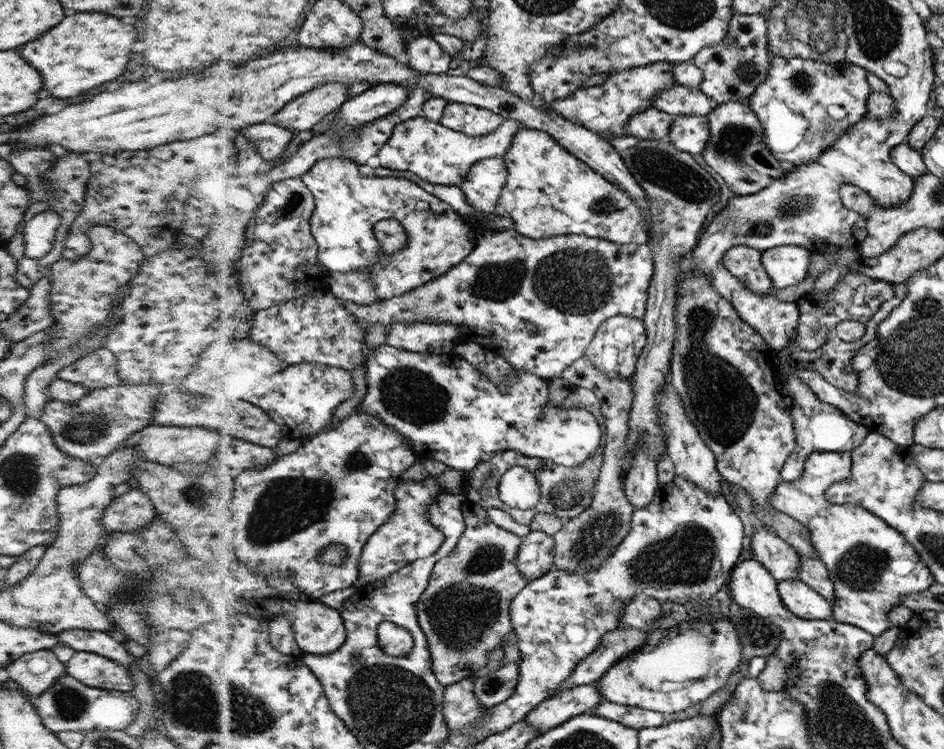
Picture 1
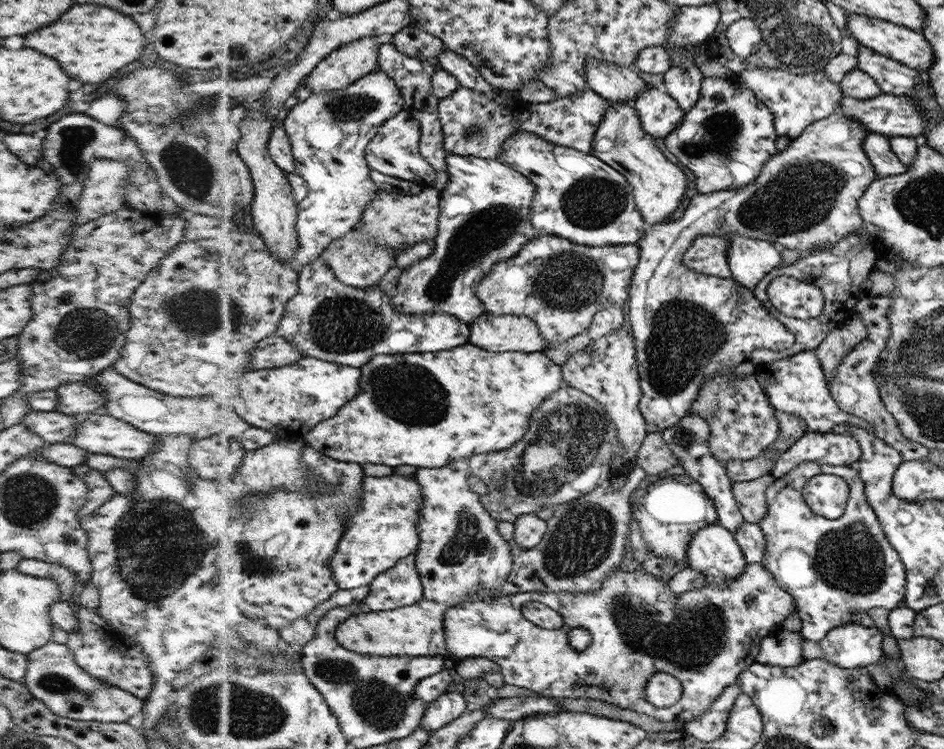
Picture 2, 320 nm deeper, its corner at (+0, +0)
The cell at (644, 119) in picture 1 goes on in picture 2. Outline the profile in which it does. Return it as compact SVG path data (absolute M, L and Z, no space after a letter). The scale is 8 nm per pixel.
M461 86L452 96L441 99L445 147L449 154L478 156L502 162L503 143L521 130L539 133L544 140L551 141L552 144L590 153L594 149L593 142L597 128L606 118L607 108L611 107L606 97L587 87L584 91L548 103L510 100L501 93L501 90L496 89L498 93L496 99L489 99L488 95Z

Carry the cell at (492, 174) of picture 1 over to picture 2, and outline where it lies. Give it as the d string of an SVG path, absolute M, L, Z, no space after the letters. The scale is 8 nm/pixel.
M449 155L450 182L442 191L440 234L436 240L439 250L428 260L422 260L406 269L399 279L395 307L398 312L409 315L428 315L446 312L465 320L469 325L484 314L483 302L476 296L480 281L500 261L512 259L527 246L534 237L531 223L531 204L535 198L535 184L511 166L499 160L488 160L478 156Z

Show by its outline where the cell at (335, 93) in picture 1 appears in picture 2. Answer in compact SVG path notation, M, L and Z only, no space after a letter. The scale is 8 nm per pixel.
M377 37L342 46L314 69L308 77L308 86L314 93L348 88L378 68L380 46Z

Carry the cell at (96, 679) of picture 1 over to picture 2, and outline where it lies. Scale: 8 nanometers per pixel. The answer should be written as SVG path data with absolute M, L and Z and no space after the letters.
M78 605L77 628L68 633L66 646L73 652L74 660L89 675L122 688L143 701L149 696L154 684L154 674L149 660L139 644L126 640L125 636L113 629L97 612Z

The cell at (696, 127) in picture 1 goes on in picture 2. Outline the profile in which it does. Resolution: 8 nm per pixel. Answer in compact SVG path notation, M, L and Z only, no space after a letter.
M651 87L632 102L647 133L664 138L683 122L687 110L668 93Z

